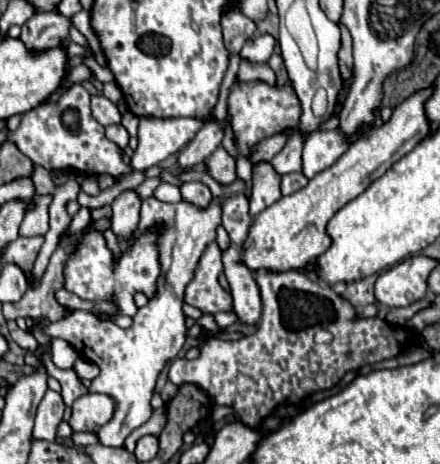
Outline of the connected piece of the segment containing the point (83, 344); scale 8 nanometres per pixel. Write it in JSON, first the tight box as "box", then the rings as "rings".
{"box":[42,196,220,446],"rings":[[[150,196],[142,202],[138,230],[134,230],[128,244],[134,242],[136,236],[152,230],[152,234],[160,234],[160,278],[156,284],[156,296],[148,300],[146,306],[138,308],[132,318],[130,328],[120,328],[110,320],[100,318],[94,312],[76,310],[68,318],[60,322],[44,322],[42,332],[50,338],[62,338],[74,346],[74,350],[84,358],[94,362],[100,368],[100,374],[92,380],[90,392],[108,394],[116,402],[116,410],[110,422],[96,430],[98,442],[104,446],[122,446],[128,434],[142,426],[152,416],[152,394],[156,386],[156,378],[168,360],[174,360],[186,342],[186,322],[182,314],[184,306],[184,288],[194,278],[194,270],[198,266],[200,254],[208,242],[216,238],[216,226],[220,224],[220,202],[212,200],[208,208],[198,208],[188,202],[166,204]]]}

